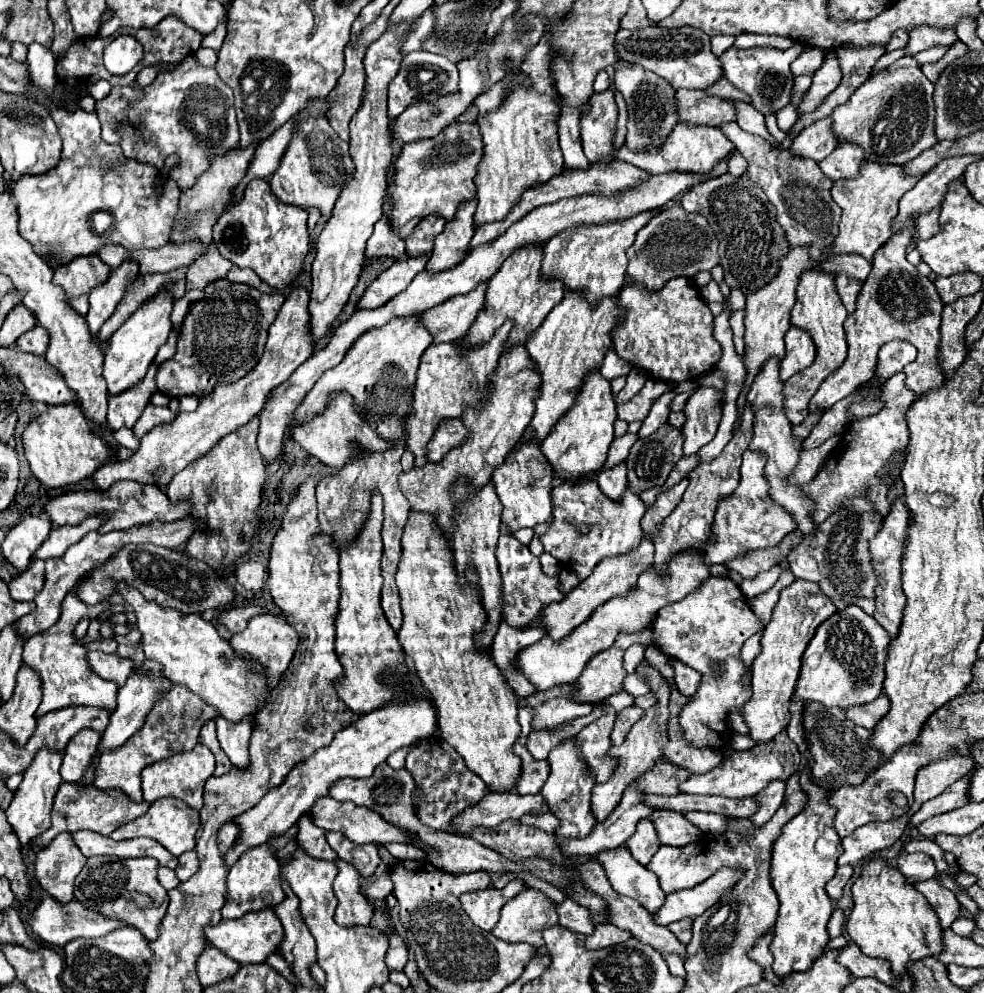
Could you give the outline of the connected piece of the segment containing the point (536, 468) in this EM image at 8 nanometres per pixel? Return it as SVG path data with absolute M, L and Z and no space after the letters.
M524 441L518 449L510 451L508 457L494 469L492 477L494 477L496 493L504 505L502 523L506 523L512 533L522 527L536 527L538 523L546 523L546 519L552 513L550 491L552 491L554 471L550 469L546 457L542 457L538 443Z

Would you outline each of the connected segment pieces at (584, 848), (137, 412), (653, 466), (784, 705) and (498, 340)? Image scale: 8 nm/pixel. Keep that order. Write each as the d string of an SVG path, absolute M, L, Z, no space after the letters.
M634 785L628 787L622 793L622 799L614 813L610 813L608 819L598 823L592 829L590 837L566 841L566 853L586 853L590 857L596 857L600 849L614 849L618 845L624 845L636 831L638 821L650 817L650 809L646 809L646 805L638 801L638 797L642 795L644 793L638 793Z
M152 363L146 377L126 393L120 393L118 397L108 397L108 425L112 429L120 427L134 427L146 405L150 403L150 397L158 391L156 389L156 369L158 365Z
M662 425L654 435L646 439L638 439L634 447L630 449L630 455L626 459L628 467L628 485L632 493L644 493L652 487L662 487L674 469L674 465L682 459L682 431L674 429L672 425Z
M796 579L792 585L782 589L780 601L774 607L772 619L766 625L760 639L760 653L752 663L752 701L744 705L742 717L750 727L750 737L756 743L766 743L776 737L782 729L786 729L790 721L790 697L794 695L796 679L800 675L800 659L810 643L810 627L812 637L816 627L826 621L836 609L836 605L820 591L820 587L812 581Z
M508 319L504 325L494 331L494 337L486 341L484 345L464 349L462 339L450 341L450 343L432 343L420 359L418 377L414 383L414 399L410 413L406 417L406 433L408 433L408 449L416 455L416 465L426 463L426 441L434 435L434 429L438 427L438 421L460 417L462 405L482 405L488 397L488 377L492 377L492 371L498 363L498 357L504 349L504 341L508 339L508 333L512 331L514 321Z

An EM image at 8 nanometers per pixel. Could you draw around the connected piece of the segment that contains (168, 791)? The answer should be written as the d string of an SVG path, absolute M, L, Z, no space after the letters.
M196 745L188 753L178 753L174 757L164 759L164 761L148 765L140 773L144 801L154 803L156 799L162 799L162 797L176 797L194 809L202 809L202 805L204 805L202 787L204 787L206 779L212 775L212 771L214 771L214 755L206 745Z

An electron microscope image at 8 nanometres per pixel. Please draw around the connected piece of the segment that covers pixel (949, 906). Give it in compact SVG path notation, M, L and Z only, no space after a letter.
M936 879L916 883L914 889L918 889L926 897L926 901L934 909L934 913L936 913L942 929L948 929L958 919L960 905L958 905L956 895L952 891L948 891L946 887L942 887Z

